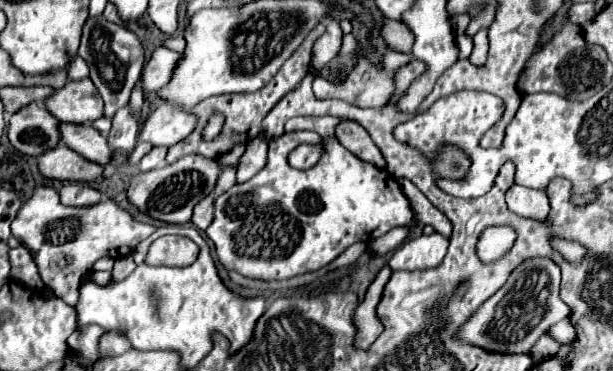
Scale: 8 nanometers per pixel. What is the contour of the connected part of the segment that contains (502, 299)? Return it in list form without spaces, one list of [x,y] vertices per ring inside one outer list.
[[[525,260],[511,272],[507,284],[459,328],[457,338],[489,352],[529,352],[553,324],[571,314],[571,308],[567,308],[559,296],[559,284],[561,268],[553,260]]]

